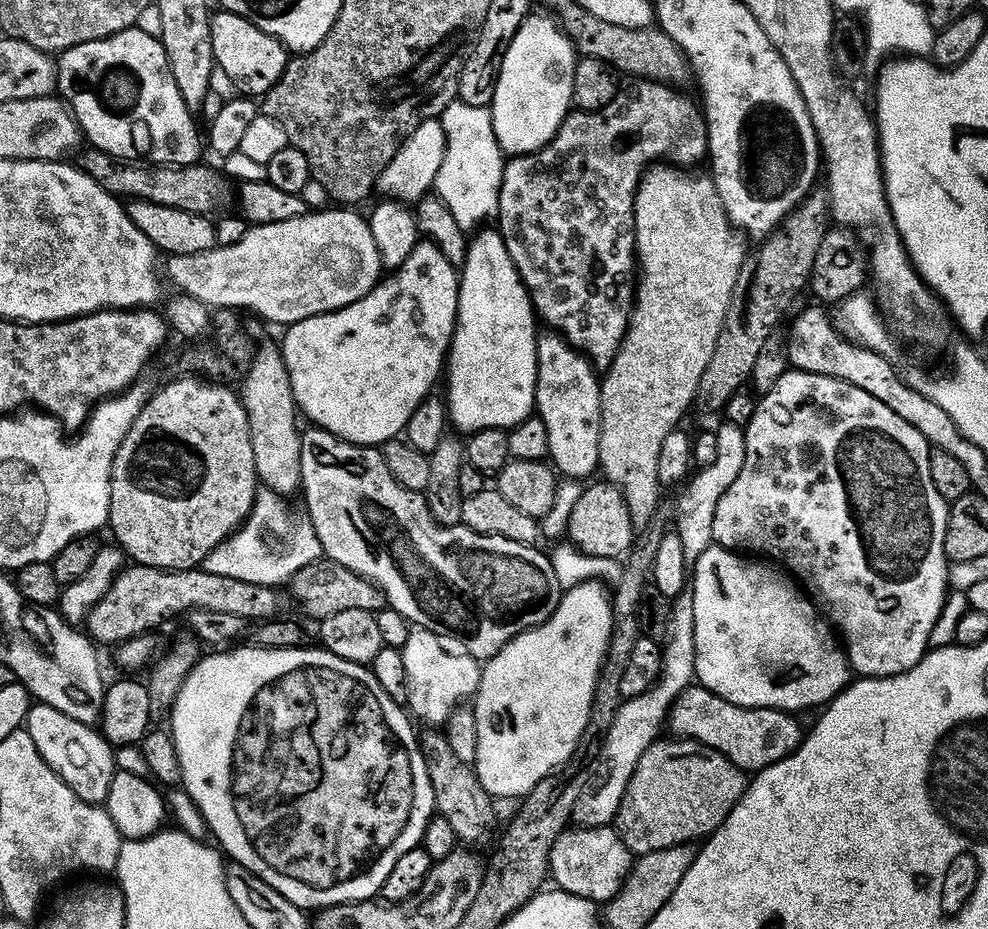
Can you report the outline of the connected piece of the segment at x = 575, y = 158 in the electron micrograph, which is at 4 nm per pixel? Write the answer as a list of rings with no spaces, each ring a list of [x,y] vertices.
[[[639,78],[631,82],[624,82],[617,87],[610,106],[600,112],[582,112],[572,110],[561,122],[559,130],[554,134],[551,143],[536,152],[526,153],[505,159],[504,173],[501,178],[500,202],[498,209],[498,231],[506,242],[506,250],[510,250],[510,258],[524,279],[528,288],[528,295],[532,297],[532,307],[539,319],[548,323],[549,329],[555,330],[563,336],[577,352],[583,352],[597,370],[607,370],[612,365],[612,359],[618,354],[624,335],[628,332],[628,318],[634,307],[634,293],[638,279],[638,265],[636,263],[636,227],[634,226],[634,210],[636,209],[636,188],[649,166],[657,162],[667,162],[672,166],[692,166],[700,159],[708,156],[708,126],[703,111],[696,108],[675,87],[645,82]]]

